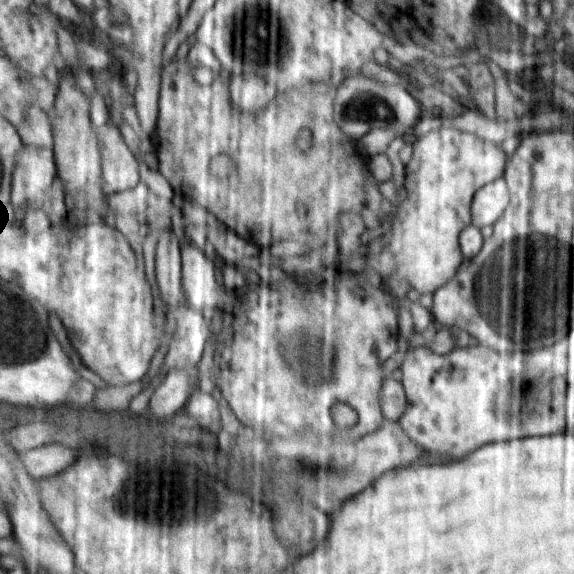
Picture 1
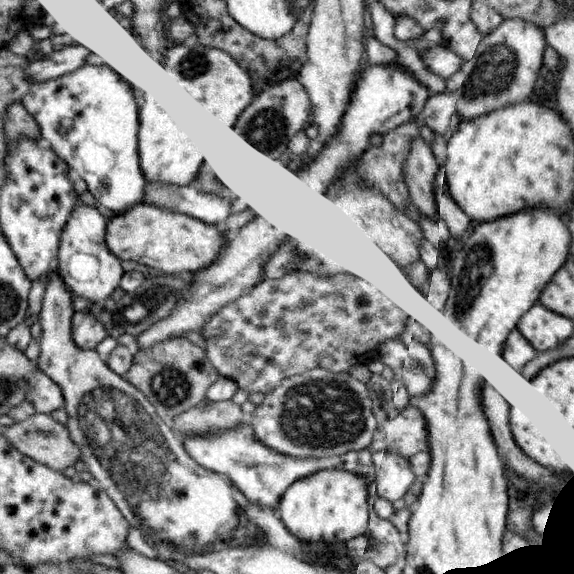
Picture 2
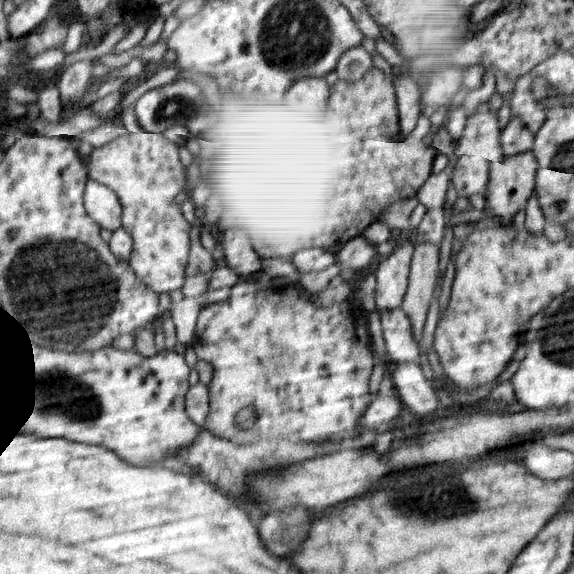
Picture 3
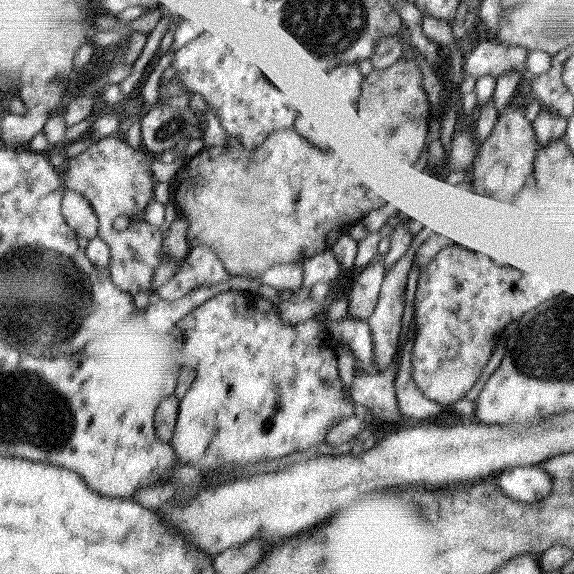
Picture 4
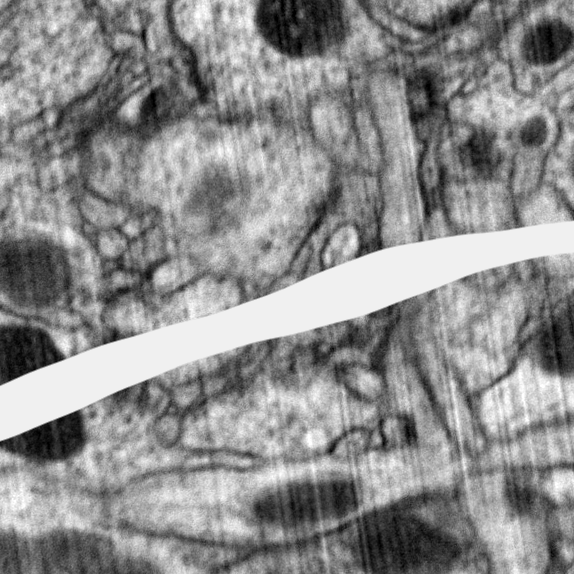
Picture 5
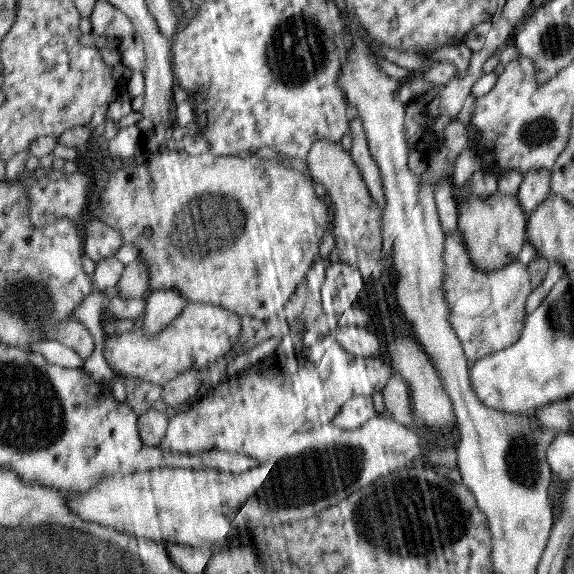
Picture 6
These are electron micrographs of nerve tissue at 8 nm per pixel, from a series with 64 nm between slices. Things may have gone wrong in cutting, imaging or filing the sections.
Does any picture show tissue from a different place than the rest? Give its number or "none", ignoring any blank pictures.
2

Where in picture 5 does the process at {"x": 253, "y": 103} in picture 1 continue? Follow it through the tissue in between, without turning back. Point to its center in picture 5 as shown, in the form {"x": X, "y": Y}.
{"x": 332, "y": 123}

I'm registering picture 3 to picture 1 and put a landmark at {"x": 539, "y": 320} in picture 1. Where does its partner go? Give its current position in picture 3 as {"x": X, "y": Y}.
{"x": 52, "y": 322}

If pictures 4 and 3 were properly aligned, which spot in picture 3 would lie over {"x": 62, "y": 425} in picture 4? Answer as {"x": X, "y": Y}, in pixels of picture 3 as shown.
{"x": 91, "y": 410}

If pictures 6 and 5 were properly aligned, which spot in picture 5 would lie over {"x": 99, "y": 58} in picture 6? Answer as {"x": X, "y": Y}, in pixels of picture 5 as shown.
{"x": 101, "y": 28}

